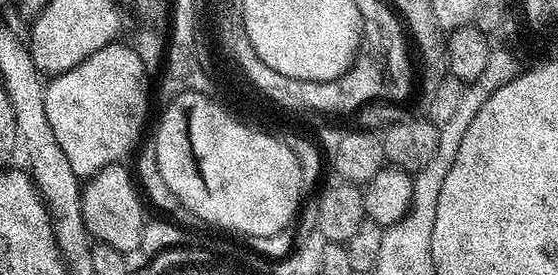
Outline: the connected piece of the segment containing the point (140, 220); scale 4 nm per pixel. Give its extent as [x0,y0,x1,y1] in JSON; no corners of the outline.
[81,162,147,253]

